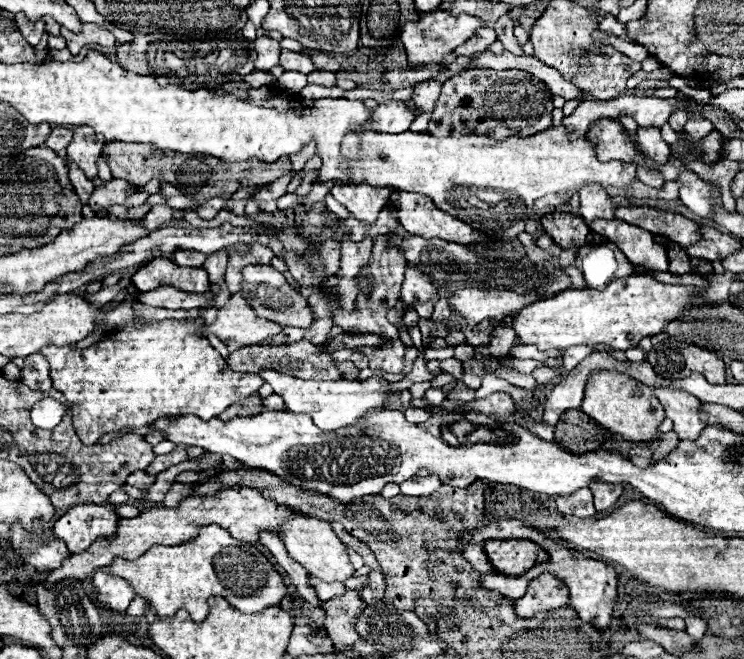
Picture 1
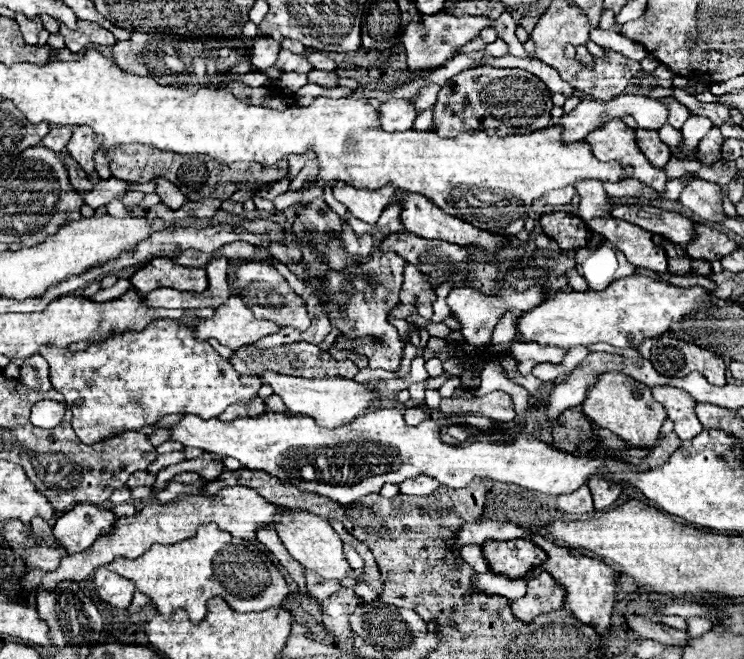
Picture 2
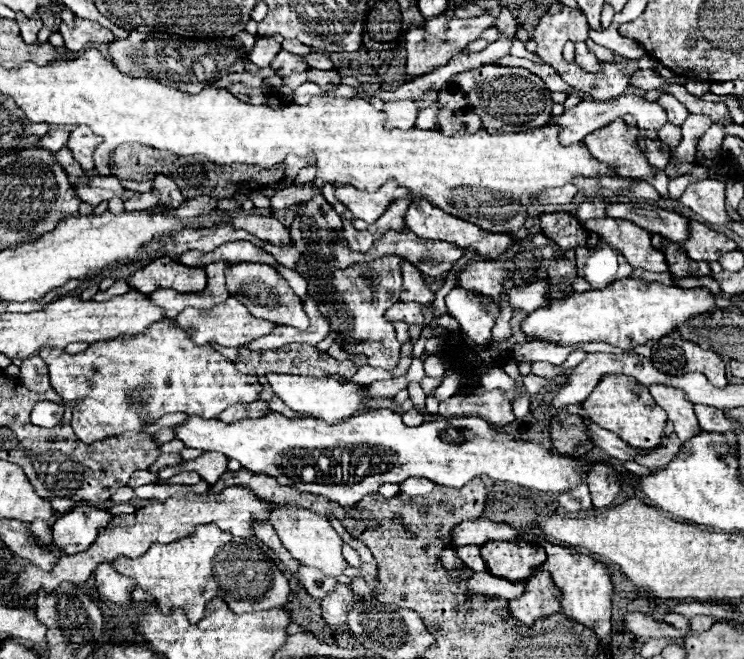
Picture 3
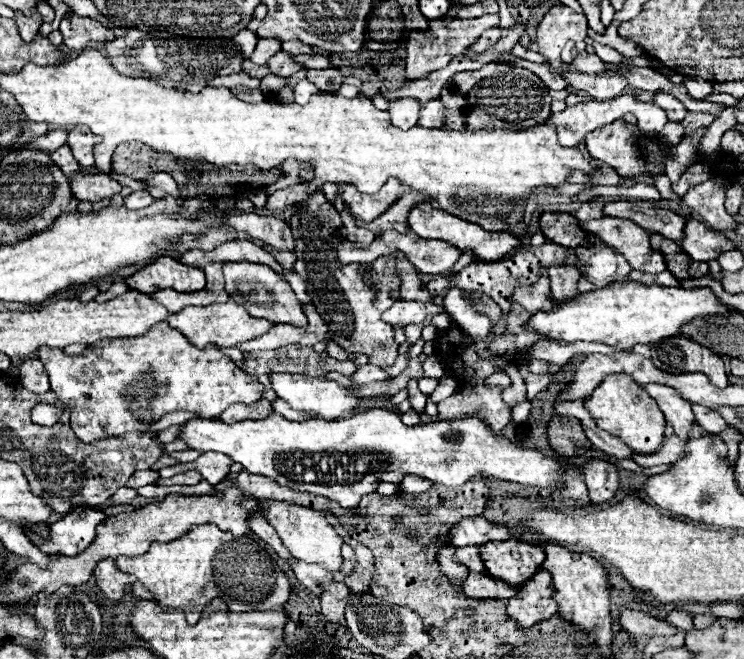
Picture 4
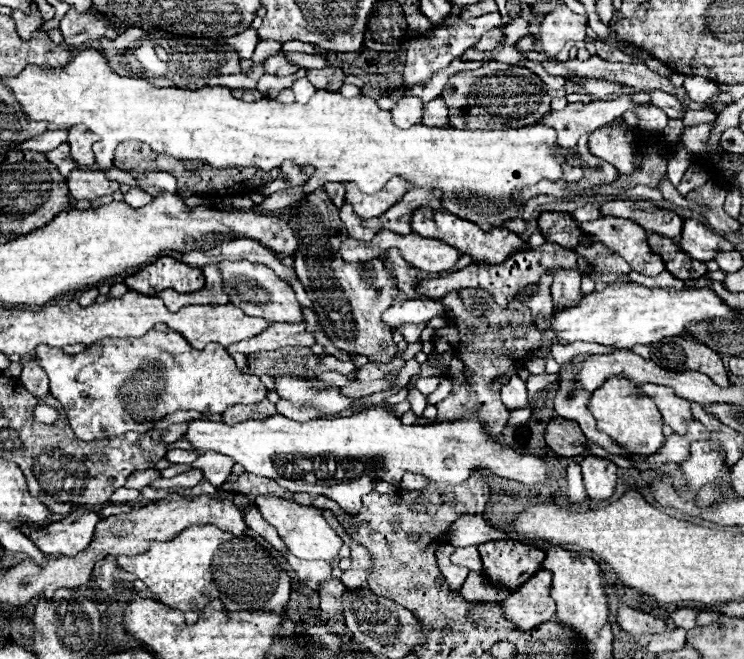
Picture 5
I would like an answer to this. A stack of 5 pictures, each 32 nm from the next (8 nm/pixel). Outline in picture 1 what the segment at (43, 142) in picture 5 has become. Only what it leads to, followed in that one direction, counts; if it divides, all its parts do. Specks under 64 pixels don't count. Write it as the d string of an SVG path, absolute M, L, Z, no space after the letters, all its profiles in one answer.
M62 126L52 128L52 134L44 142L44 146L52 148L54 152L62 152L68 146L68 142L72 142L72 136L74 136L74 132L70 128L62 128Z

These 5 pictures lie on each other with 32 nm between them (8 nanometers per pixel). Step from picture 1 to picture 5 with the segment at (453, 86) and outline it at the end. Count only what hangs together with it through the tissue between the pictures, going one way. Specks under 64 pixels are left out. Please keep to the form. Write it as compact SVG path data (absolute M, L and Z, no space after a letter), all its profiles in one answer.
M486 62L478 70L458 72L448 78L440 98L448 106L448 126L462 130L496 130L534 126L548 114L552 96L546 94L546 84L526 68L510 66L504 62Z

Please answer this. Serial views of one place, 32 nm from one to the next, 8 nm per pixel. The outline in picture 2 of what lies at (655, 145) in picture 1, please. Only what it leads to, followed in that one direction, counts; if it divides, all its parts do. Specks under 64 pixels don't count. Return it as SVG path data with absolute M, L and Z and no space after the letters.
M636 130L636 144L656 168L664 168L672 156L670 148L660 140L658 130Z

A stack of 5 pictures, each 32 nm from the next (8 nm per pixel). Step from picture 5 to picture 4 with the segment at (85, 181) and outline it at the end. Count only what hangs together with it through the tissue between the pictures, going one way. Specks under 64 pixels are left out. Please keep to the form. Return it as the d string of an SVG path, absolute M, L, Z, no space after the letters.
M74 174L70 186L78 200L86 200L92 204L104 198L112 198L122 190L122 186L108 174Z

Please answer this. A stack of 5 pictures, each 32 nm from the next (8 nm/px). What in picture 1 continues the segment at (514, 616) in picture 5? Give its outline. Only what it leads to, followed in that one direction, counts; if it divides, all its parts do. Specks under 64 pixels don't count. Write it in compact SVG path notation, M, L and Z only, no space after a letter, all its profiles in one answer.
M540 574L530 580L526 594L514 602L514 610L520 618L532 618L538 612L562 608L568 604L568 588L552 574Z

